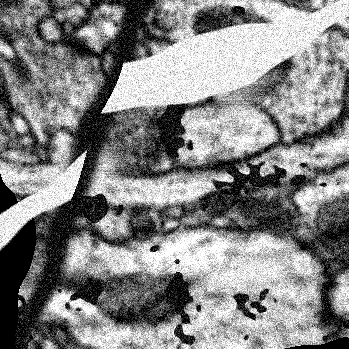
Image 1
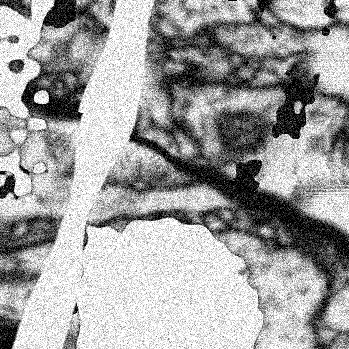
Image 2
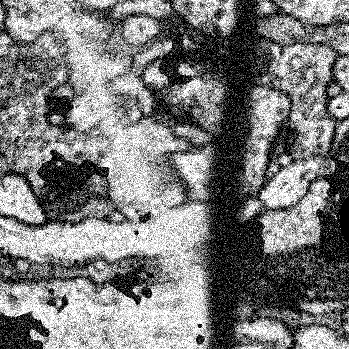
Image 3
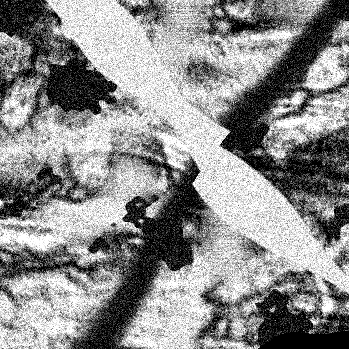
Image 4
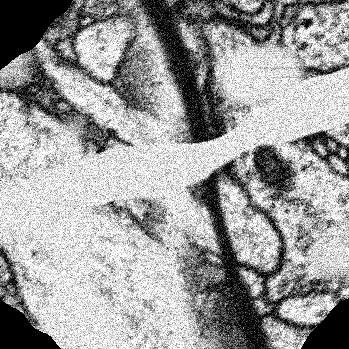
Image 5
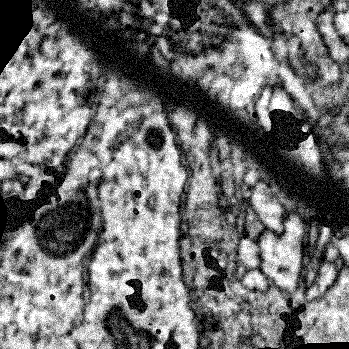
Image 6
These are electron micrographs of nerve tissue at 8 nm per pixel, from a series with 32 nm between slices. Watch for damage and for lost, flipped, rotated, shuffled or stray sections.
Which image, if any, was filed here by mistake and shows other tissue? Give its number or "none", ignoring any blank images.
6

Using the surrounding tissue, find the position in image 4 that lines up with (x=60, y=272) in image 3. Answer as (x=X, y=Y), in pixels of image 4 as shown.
(x=44, y=263)

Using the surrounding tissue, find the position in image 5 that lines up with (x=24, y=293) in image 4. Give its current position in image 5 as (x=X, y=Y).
(x=40, y=128)

